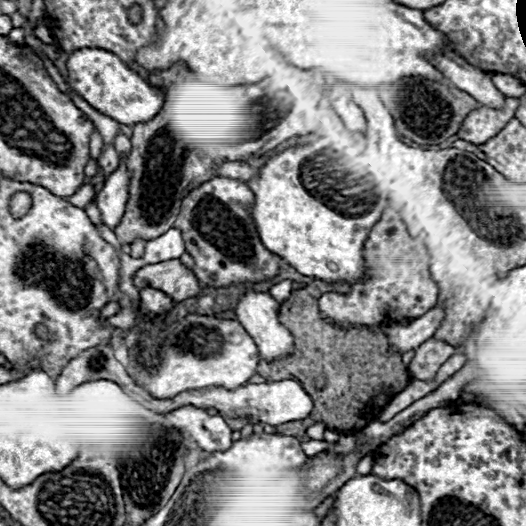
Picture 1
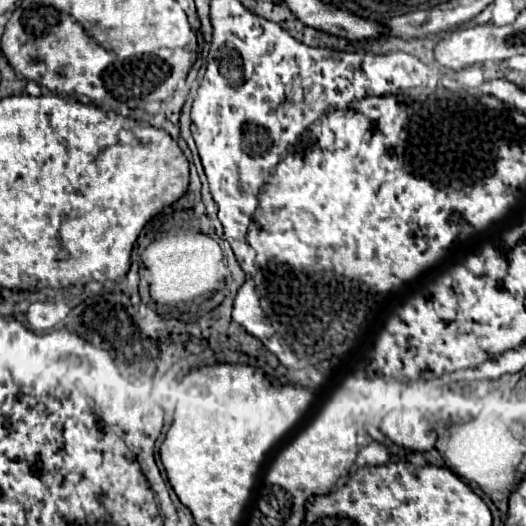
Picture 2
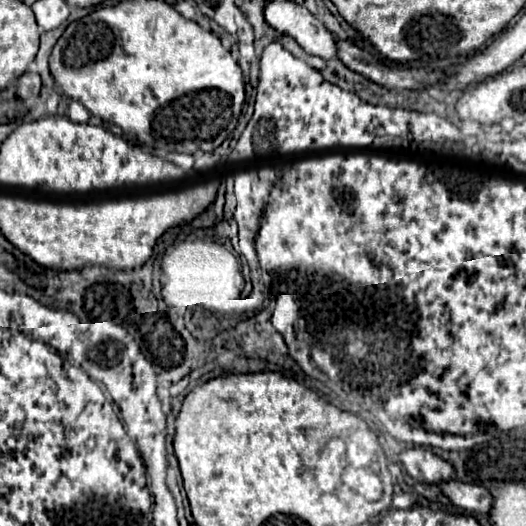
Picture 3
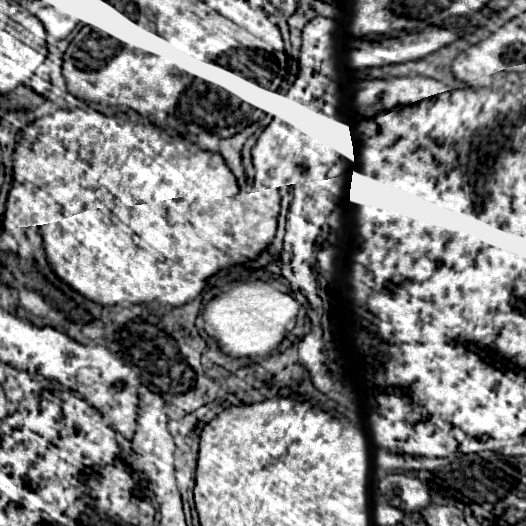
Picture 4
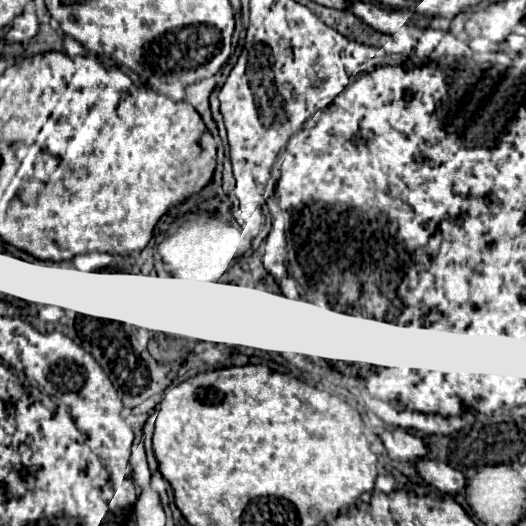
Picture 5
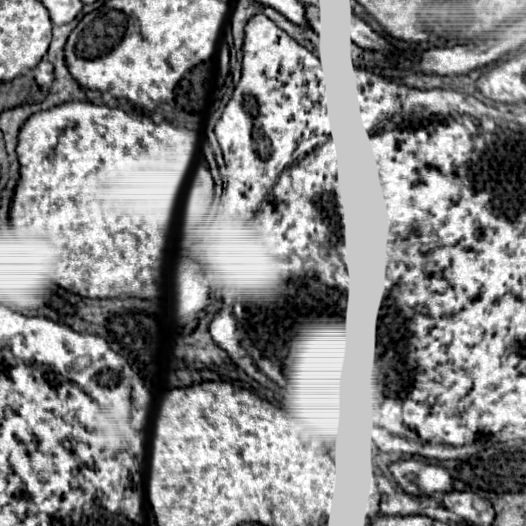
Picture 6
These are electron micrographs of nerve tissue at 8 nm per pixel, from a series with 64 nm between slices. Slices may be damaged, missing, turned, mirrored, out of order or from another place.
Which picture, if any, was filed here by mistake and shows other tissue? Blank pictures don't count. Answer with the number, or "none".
1

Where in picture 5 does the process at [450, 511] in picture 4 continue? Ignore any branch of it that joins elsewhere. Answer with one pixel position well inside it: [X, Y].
[440, 476]

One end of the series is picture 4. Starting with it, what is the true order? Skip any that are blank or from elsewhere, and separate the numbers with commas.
4, 6, 3, 5, 2

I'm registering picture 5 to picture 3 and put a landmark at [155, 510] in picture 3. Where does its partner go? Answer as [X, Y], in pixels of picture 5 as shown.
[139, 500]

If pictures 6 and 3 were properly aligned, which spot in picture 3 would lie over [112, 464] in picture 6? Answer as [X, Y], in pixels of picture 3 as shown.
[109, 447]

